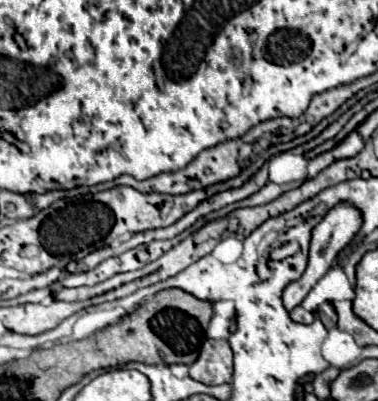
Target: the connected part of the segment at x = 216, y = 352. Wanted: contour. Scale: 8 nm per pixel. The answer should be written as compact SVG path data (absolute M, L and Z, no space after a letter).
M207 339L199 359L189 367L189 377L205 385L223 385L233 375L233 353L227 341Z

